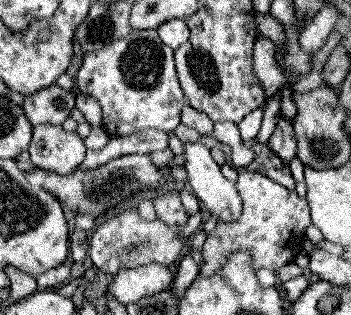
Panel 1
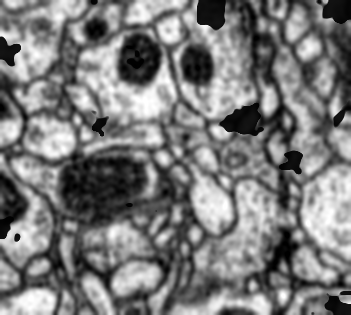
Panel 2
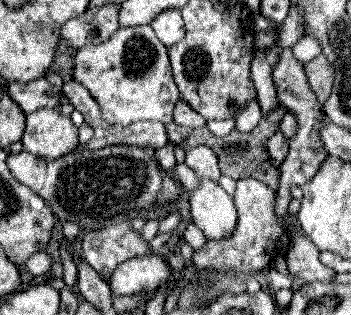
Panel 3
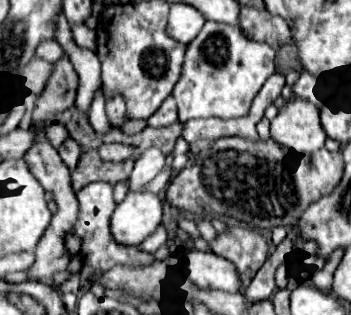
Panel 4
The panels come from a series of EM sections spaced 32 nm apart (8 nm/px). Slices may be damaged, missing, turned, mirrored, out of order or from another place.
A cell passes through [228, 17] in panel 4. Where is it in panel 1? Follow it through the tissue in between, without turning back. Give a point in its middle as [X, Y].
[179, 3]

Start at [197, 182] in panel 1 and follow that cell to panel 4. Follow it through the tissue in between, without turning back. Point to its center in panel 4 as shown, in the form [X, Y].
[139, 215]

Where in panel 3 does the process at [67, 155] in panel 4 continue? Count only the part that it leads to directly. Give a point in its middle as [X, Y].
[276, 146]

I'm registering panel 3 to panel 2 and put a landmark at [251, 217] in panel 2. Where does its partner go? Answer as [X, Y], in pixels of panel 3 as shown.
[251, 217]

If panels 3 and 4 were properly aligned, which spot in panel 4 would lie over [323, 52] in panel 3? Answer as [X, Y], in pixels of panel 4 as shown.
[29, 52]

